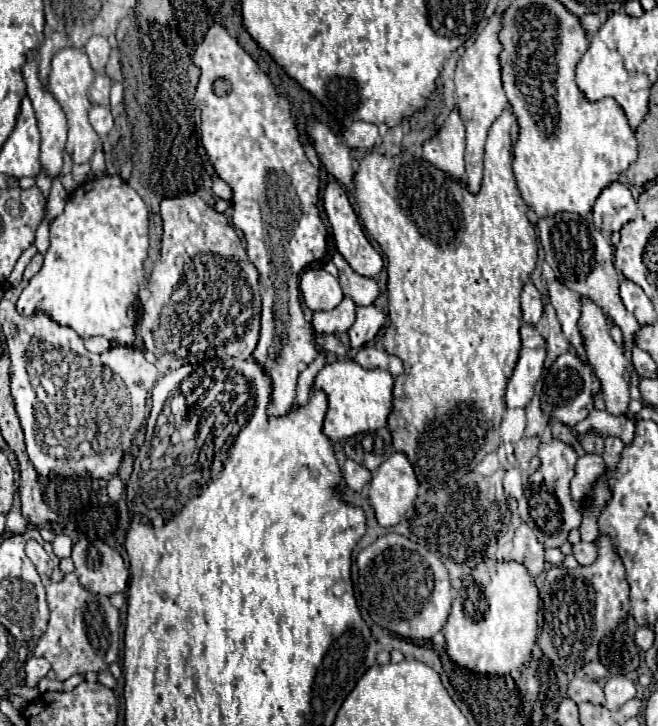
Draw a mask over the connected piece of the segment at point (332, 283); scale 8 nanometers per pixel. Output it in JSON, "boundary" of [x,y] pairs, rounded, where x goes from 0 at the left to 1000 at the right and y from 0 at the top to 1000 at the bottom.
{"boundary":[[[477,369],[477,372],[462,375],[456,386],[456,399],[459,399],[459,410],[465,421],[474,430],[505,427],[523,410],[514,386],[502,380],[492,369]]]}

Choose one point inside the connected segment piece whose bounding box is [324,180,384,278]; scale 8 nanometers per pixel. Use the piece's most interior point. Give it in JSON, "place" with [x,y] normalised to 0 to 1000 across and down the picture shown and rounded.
{"place":[530,328]}

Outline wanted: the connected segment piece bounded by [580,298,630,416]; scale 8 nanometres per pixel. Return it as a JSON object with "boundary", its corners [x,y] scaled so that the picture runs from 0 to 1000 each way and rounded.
{"boundary":[[[884,410],[884,435],[881,435],[881,457],[888,466],[888,479],[894,488],[894,501],[900,504],[906,521],[912,523],[912,543],[921,554],[921,567],[930,573],[945,573],[954,565],[957,556],[957,515],[951,510],[954,496],[948,490],[948,482],[933,474],[927,466],[927,452],[921,433],[900,416]]]}

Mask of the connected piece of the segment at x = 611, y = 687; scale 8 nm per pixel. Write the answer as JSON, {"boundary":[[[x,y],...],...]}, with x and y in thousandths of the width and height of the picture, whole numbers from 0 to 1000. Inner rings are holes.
{"boundary":[[[927,931],[918,939],[918,956],[921,956],[921,975],[939,978],[945,970],[960,964],[967,959],[967,945],[951,931]]]}

